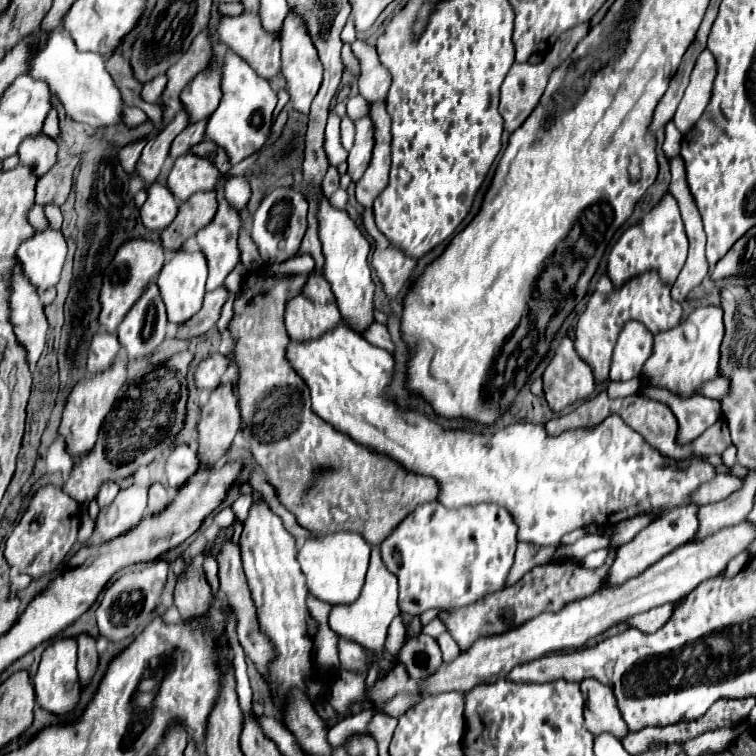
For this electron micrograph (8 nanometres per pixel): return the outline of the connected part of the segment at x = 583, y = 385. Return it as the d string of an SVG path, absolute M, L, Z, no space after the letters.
M568 334L562 336L560 346L542 376L544 400L552 412L560 412L578 400L586 400L594 392L594 376L590 366L574 352Z

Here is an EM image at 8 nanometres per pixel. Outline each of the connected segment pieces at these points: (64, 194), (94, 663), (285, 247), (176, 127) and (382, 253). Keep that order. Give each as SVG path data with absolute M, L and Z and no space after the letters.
M74 156L68 160L66 168L60 168L60 164L54 164L54 168L46 176L42 176L36 184L36 204L62 206L70 194L72 174L74 174L74 168L78 166L78 162L80 162L80 158Z
M80 636L78 640L78 674L82 688L88 688L92 682L96 668L98 668L98 652L96 652L96 640L90 636Z
M276 188L262 198L258 210L252 216L250 236L258 246L258 252L266 264L280 264L298 254L300 242L306 232L306 214L308 214L308 202L302 196L302 192L294 188Z
M182 108L174 120L156 136L152 136L144 150L142 150L142 156L138 160L138 166L136 166L136 174L146 182L146 184L152 184L156 180L156 176L160 174L160 168L164 164L164 160L168 158L168 152L170 152L170 142L174 140L174 136L178 136L186 126L190 124L188 120L188 114L186 110Z
M364 210L364 228L376 240L372 268L376 270L376 276L384 286L384 294L392 300L402 290L402 282L410 280L410 274L416 268L416 260L404 256L398 248L394 248L388 242L388 238L376 228L372 210Z

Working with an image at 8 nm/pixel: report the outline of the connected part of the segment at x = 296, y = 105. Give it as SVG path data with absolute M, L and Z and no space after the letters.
M292 16L286 18L284 22L284 28L280 32L280 40L282 40L282 76L286 80L286 90L290 94L290 100L292 100L292 108L302 112L302 114L308 114L310 112L310 104L322 84L322 62L318 58L318 52L306 32L306 28L302 26L302 22Z

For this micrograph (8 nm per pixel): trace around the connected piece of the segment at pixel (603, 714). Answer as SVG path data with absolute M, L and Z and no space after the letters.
M582 680L580 682L582 694L586 694L586 710L584 712L584 726L594 736L610 732L616 738L624 738L628 734L626 722L614 702L614 694L608 686L602 686L596 680Z

